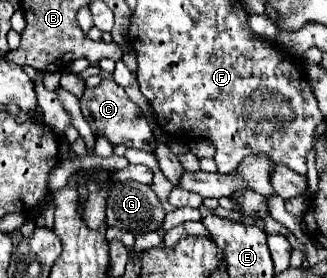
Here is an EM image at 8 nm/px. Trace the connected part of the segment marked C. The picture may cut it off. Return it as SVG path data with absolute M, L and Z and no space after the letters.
M103 77L103 81L97 87L85 89L85 93L81 97L81 111L83 111L83 115L85 115L89 127L93 129L95 135L107 137L113 145L125 145L125 147L143 149L143 151L153 153L153 149L155 149L155 137L153 137L153 133L149 129L149 123L147 123L145 115L127 97L127 93L123 91L123 87L117 85L113 79Z

